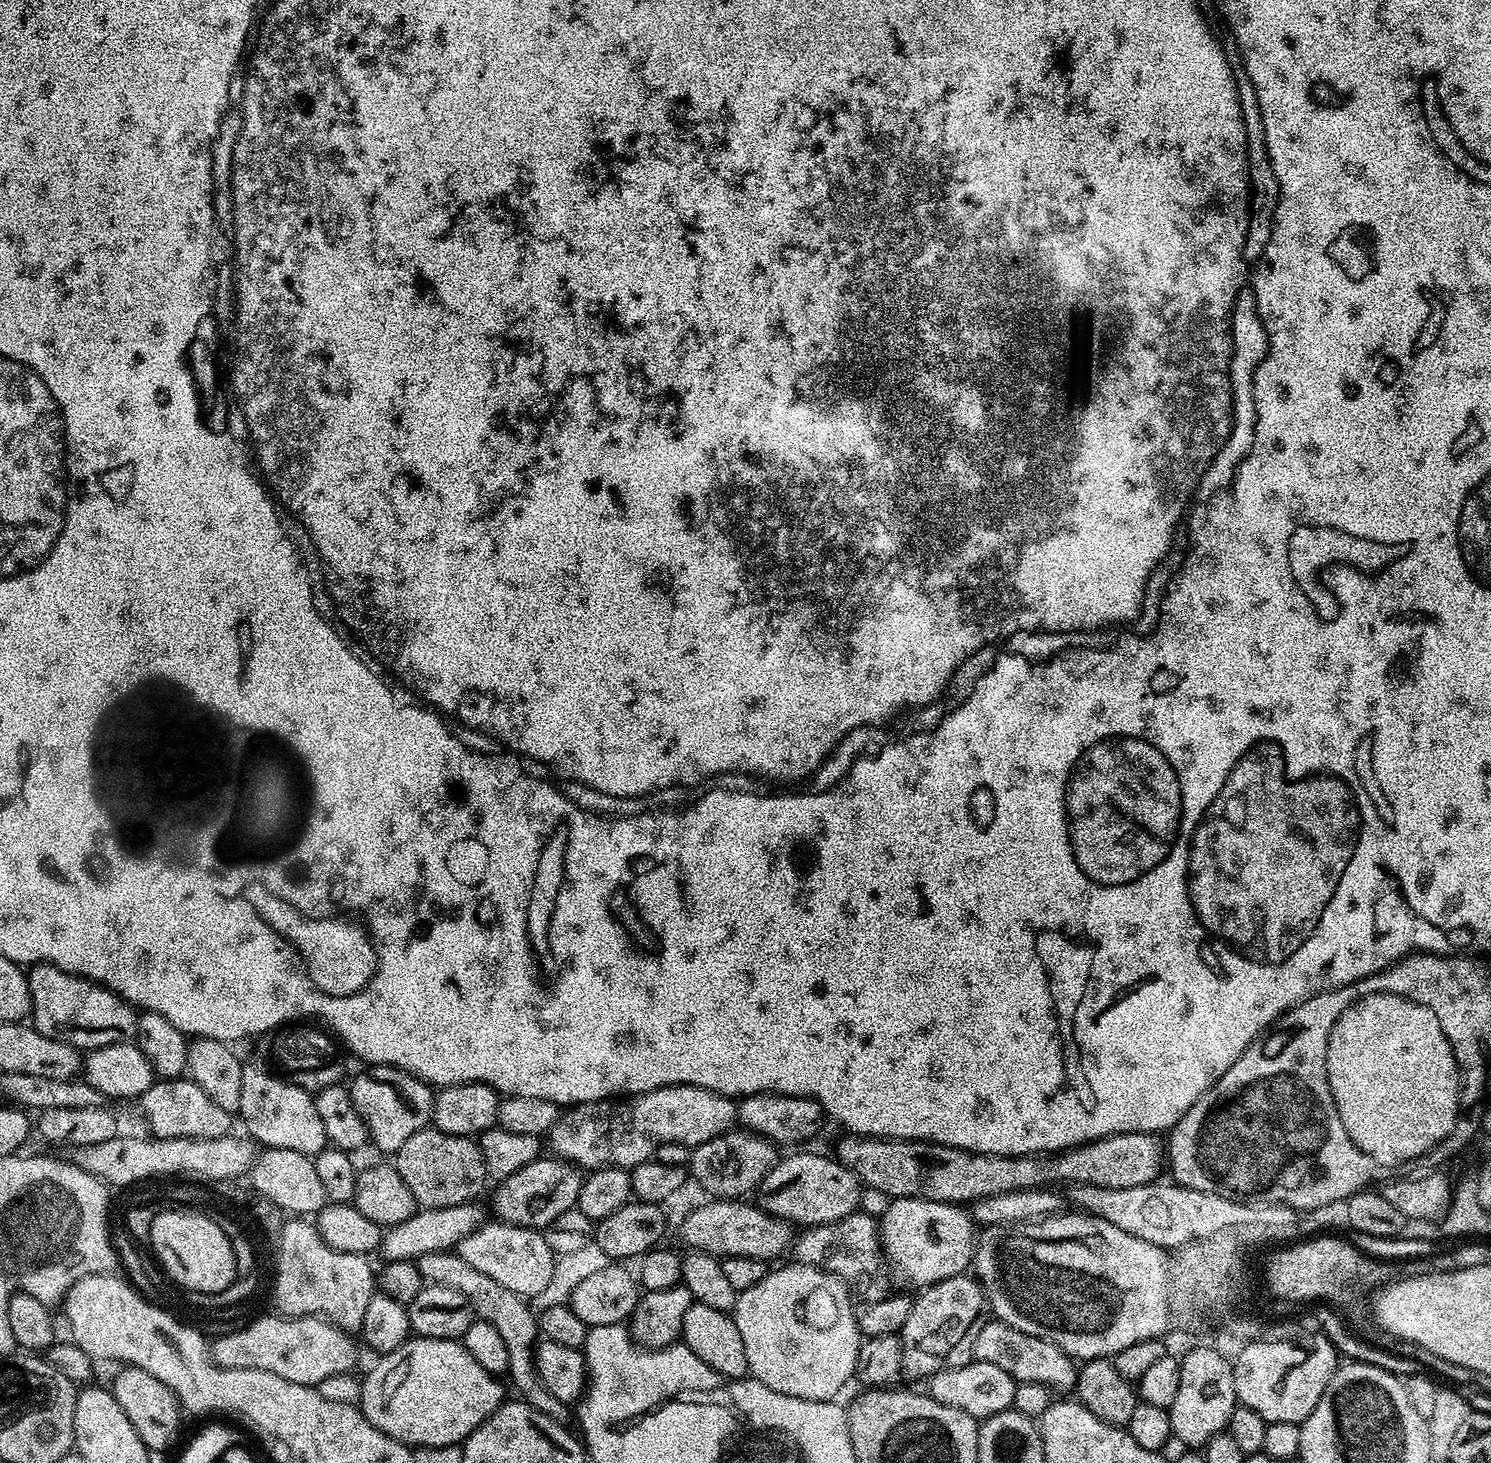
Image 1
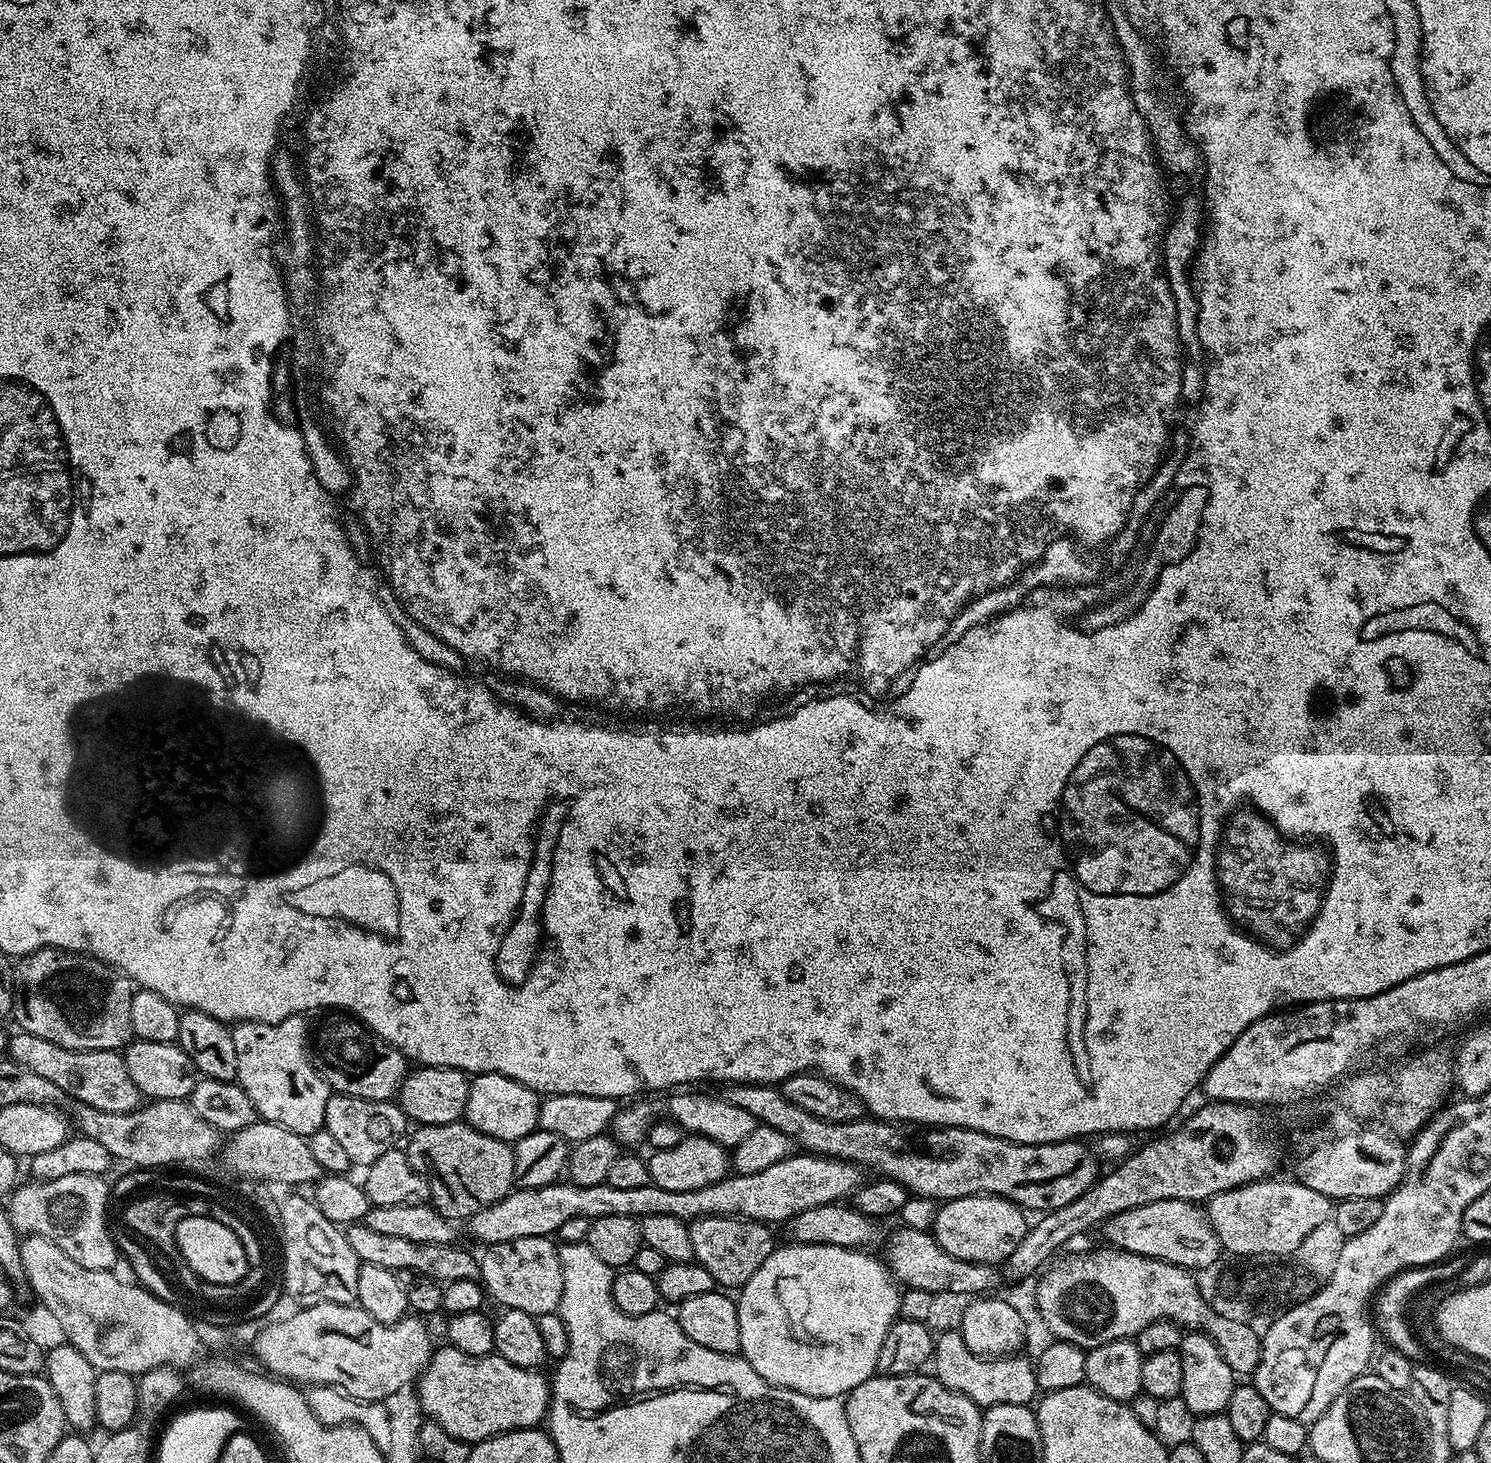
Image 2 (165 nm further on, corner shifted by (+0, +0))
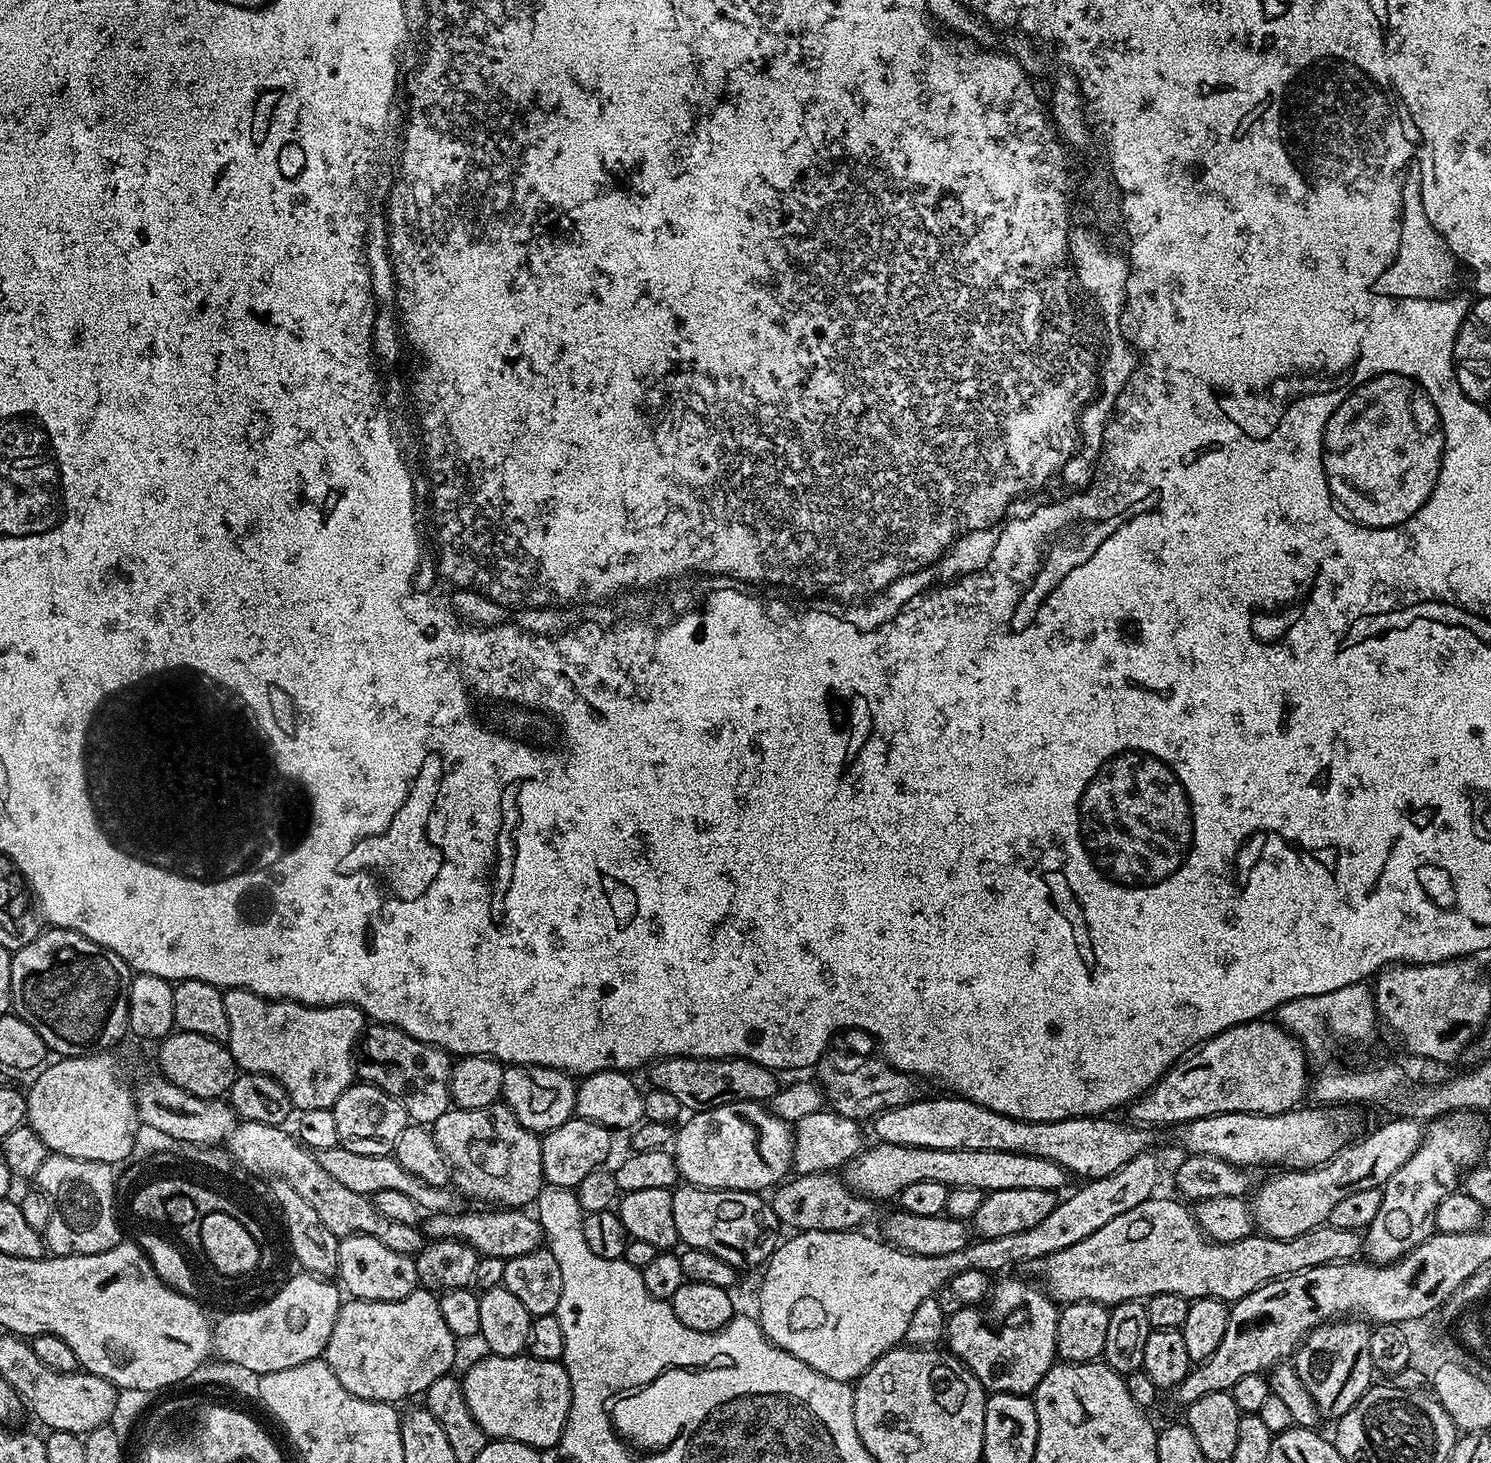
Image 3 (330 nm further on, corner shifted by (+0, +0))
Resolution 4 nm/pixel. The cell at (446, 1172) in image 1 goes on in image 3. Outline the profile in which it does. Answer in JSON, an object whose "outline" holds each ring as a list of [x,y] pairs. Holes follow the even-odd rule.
{"outline":[[[497,1102],[479,1108],[478,1110],[466,1110],[465,1108],[449,1107],[442,1118],[432,1121],[430,1125],[432,1137],[438,1142],[438,1150],[446,1158],[446,1162],[452,1171],[451,1187],[459,1192],[461,1197],[472,1200],[485,1200],[485,1205],[499,1206],[501,1209],[510,1208],[527,1209],[535,1205],[540,1191],[546,1187],[542,1174],[542,1146],[540,1136],[537,1133],[526,1130],[518,1118],[503,1102]]]}

